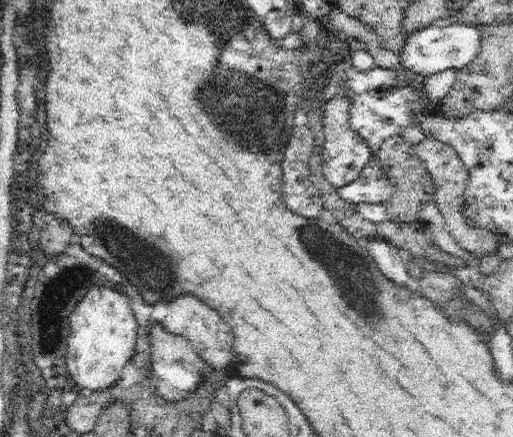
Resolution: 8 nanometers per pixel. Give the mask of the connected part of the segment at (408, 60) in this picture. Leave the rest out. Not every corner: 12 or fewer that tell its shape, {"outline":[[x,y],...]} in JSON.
{"outline":[[438,20],[406,39],[400,63],[430,76],[477,58],[481,31]]}

